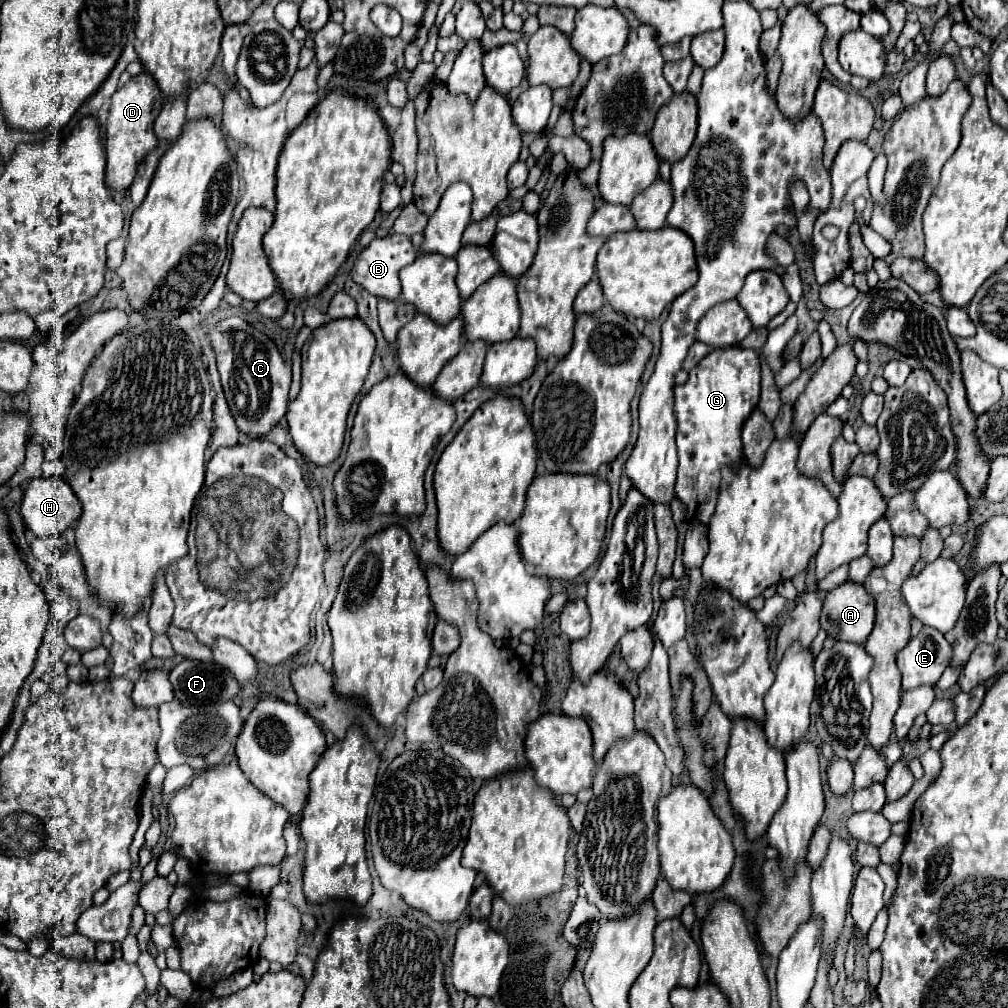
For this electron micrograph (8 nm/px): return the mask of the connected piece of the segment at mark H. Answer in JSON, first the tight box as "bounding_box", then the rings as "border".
{"bounding_box":[21,475,81,537],"border":[[[59,475],[53,477],[35,477],[29,479],[23,489],[23,501],[21,501],[21,517],[25,525],[37,535],[37,537],[49,537],[55,533],[61,533],[77,523],[81,515],[81,503],[77,501],[75,493],[67,485],[67,481]]]}

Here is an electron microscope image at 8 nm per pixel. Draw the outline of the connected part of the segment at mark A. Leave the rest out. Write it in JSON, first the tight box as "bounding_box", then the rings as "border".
{"bounding_box":[821,581,875,645],"border":[[[845,581],[827,593],[825,605],[821,611],[821,627],[827,631],[831,639],[853,641],[853,643],[863,645],[873,631],[873,621],[875,621],[875,601],[861,583]]]}

